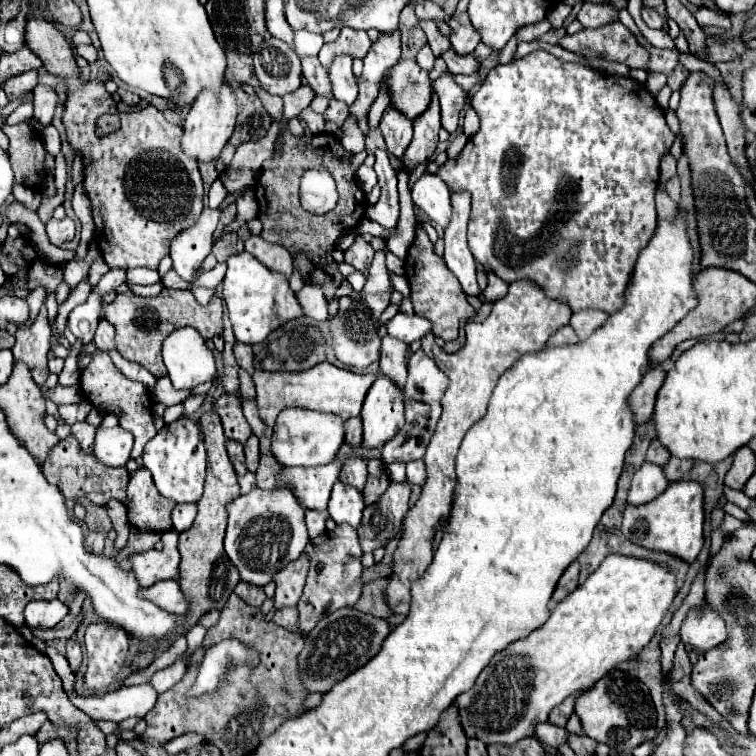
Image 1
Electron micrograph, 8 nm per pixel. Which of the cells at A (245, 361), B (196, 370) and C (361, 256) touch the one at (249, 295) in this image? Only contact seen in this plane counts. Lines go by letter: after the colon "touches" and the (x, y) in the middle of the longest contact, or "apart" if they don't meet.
A: touches (244, 342)
B: apart
C: apart

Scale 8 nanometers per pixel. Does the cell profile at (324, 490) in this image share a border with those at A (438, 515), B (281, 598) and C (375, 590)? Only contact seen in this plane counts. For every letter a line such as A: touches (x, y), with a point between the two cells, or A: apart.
A: apart
B: apart
C: apart

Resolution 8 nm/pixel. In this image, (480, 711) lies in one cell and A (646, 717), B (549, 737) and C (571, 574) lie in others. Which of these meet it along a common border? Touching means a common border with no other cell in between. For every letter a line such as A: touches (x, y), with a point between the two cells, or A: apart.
A: touches (597, 681)
B: touches (537, 725)
C: touches (567, 595)

